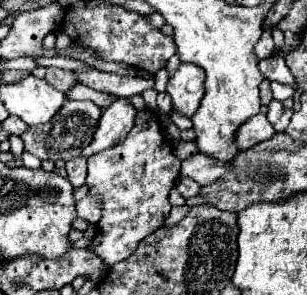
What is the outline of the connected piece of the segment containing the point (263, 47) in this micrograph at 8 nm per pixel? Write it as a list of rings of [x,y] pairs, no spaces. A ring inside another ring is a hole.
[[[265,29],[263,34],[255,46],[256,56],[262,60],[269,58],[273,53],[275,44],[272,38],[272,32],[269,29]]]

